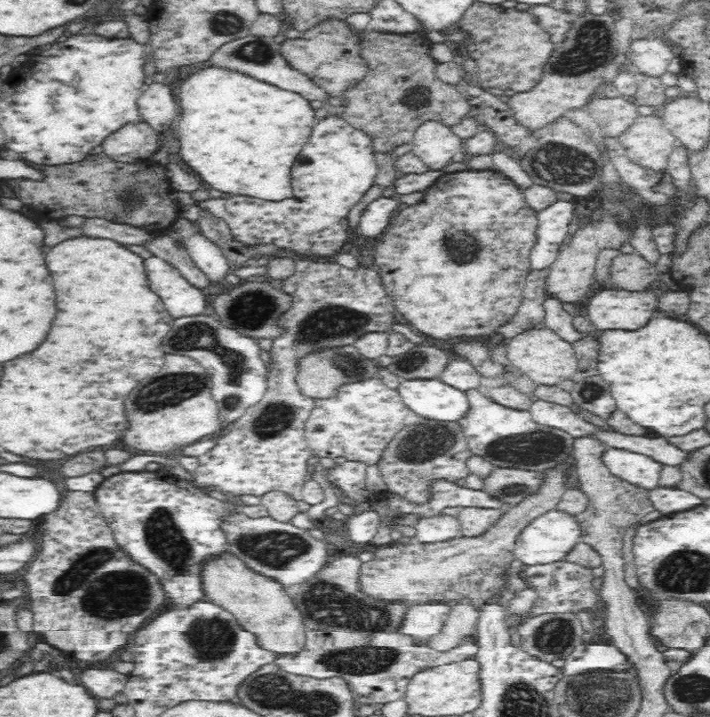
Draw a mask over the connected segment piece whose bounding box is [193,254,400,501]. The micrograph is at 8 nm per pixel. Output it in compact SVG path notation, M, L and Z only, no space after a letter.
M305 255L301 258L296 258L293 261L294 264L294 273L290 276L286 276L280 280L278 283L274 283L278 290L283 293L284 296L287 296L287 308L282 312L283 314L275 321L276 334L271 337L272 339L272 347L270 348L270 361L265 363L268 373L266 378L266 384L268 388L264 392L263 398L256 405L252 405L250 409L248 409L244 415L242 415L238 422L233 422L230 424L224 432L224 435L218 437L214 440L214 444L212 444L212 448L202 454L202 456L198 457L199 466L196 468L194 472L194 480L193 485L197 486L202 490L219 490L224 492L226 495L230 496L233 499L238 499L238 497L242 496L242 494L252 494L252 496L260 496L263 497L265 494L268 494L270 491L281 491L286 495L292 497L295 501L302 500L301 489L304 483L311 478L312 468L308 467L308 460L314 456L313 450L308 446L306 442L306 421L310 416L312 409L315 405L315 400L305 396L300 391L300 388L297 383L298 373L301 371L301 360L305 359L310 354L314 354L314 352L322 352L322 350L328 350L328 348L340 348L340 346L350 346L350 344L354 344L358 339L361 339L364 335L390 335L394 334L394 330L392 326L398 323L398 312L396 312L396 307L392 300L390 300L390 296L387 296L386 290L383 288L382 282L380 281L380 276L378 272L374 270L370 270L369 268L346 268L346 266L342 266L342 264L338 264L338 262L333 260L333 256L315 256Z

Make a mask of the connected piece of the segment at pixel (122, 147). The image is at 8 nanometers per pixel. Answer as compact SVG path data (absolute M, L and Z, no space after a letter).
M129 122L114 132L106 144L102 143L103 152L115 161L135 162L150 161L157 150L157 132L147 122Z

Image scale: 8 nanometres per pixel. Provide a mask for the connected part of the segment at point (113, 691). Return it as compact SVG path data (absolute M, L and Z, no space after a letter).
M90 668L82 674L80 684L88 690L92 698L100 698L100 700L110 700L114 698L118 692L123 692L128 677L114 669L98 669Z

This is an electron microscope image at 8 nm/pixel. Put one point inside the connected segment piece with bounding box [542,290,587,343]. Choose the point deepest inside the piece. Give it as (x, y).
(555, 318)

